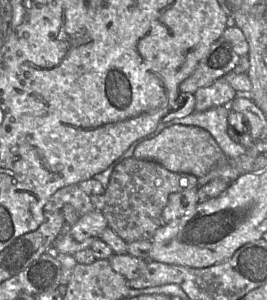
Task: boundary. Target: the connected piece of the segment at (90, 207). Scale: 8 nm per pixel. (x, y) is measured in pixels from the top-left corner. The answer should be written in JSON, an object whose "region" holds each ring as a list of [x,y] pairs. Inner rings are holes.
{"region":[[[77,184],[57,190],[44,206],[45,212],[59,212],[66,204],[72,205],[80,215],[102,211],[106,203],[104,194],[88,195]]]}

